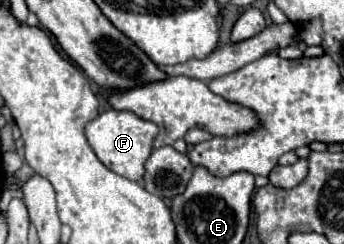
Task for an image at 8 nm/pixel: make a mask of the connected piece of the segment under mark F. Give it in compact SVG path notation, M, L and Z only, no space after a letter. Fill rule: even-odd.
M108 109L100 113L94 121L86 125L86 139L94 149L96 157L114 173L138 181L144 175L144 163L152 153L152 141L158 135L158 127L152 121L144 121L130 111L116 111Z

